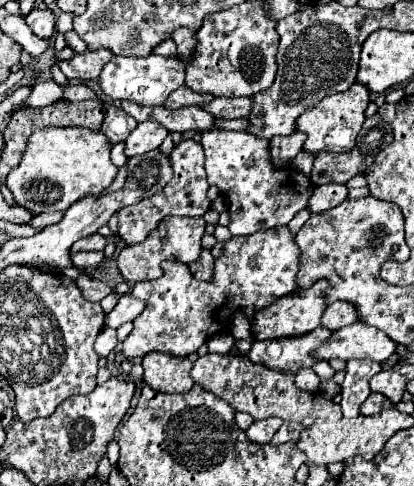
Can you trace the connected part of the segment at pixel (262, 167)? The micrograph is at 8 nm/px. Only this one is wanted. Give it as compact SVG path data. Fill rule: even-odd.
M213 130L203 132L201 146L205 150L205 170L209 184L217 186L227 198L231 210L229 230L233 236L253 234L287 224L303 210L313 194L313 184L303 172L277 168L269 156L269 140L261 140L249 132Z

